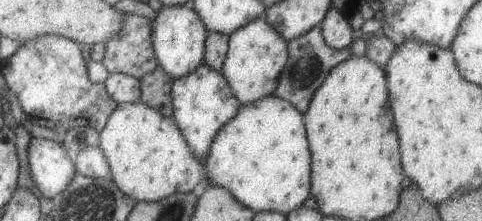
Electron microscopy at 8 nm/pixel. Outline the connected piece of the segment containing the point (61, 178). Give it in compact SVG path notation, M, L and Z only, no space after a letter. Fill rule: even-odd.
M33 138L28 141L26 160L38 195L53 199L76 174L73 158L52 140Z

